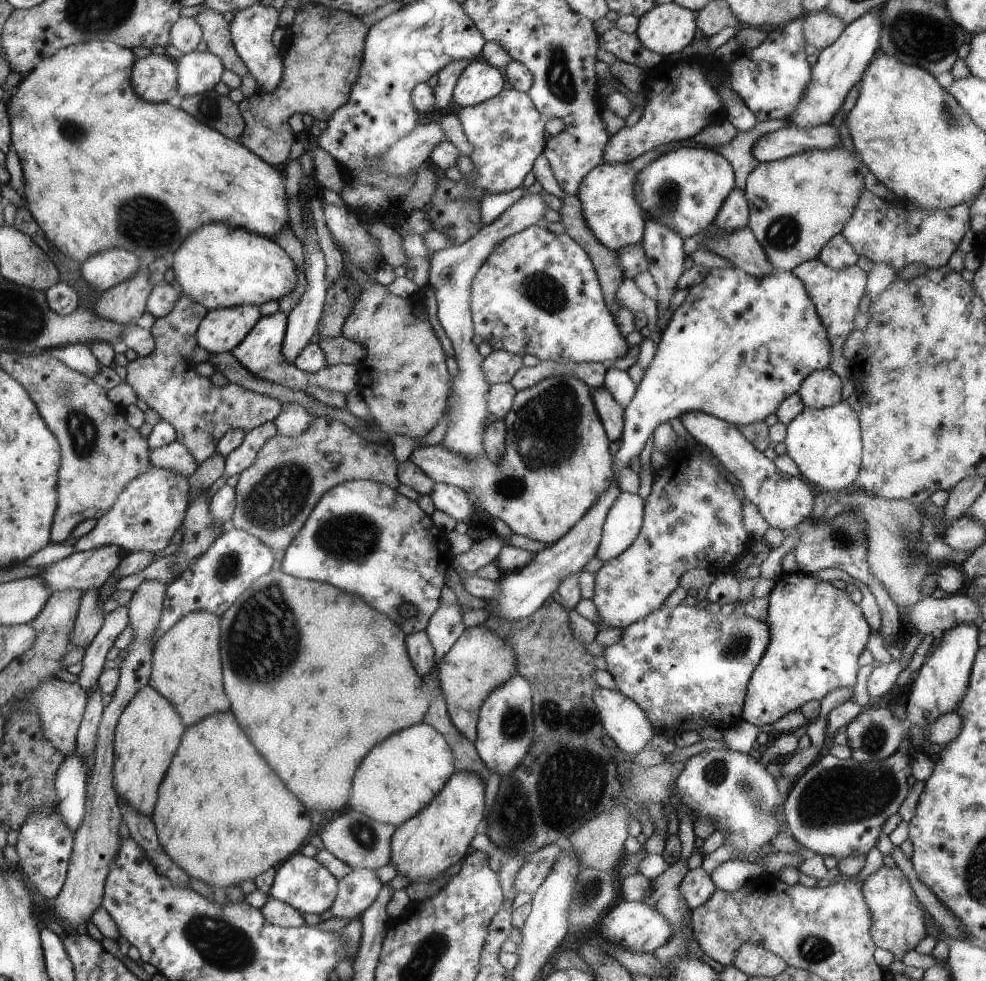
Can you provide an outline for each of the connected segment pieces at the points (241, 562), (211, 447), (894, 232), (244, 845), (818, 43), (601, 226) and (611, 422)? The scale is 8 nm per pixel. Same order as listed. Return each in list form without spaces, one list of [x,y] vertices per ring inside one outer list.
[[[227,528],[223,534],[219,534],[217,540],[203,552],[195,562],[191,562],[191,568],[185,568],[171,584],[166,585],[165,602],[163,603],[163,614],[159,620],[159,628],[151,636],[151,644],[163,636],[170,628],[187,615],[187,612],[195,610],[207,610],[215,616],[225,613],[225,610],[233,604],[235,598],[259,576],[271,571],[275,562],[275,553],[267,548],[258,537],[247,534],[247,532]]]
[[[179,293],[171,311],[166,316],[155,319],[149,331],[154,341],[153,352],[147,356],[137,357],[133,362],[128,362],[125,380],[133,388],[136,398],[143,401],[149,409],[153,409],[161,417],[161,421],[166,421],[175,430],[176,441],[185,446],[197,466],[203,464],[209,456],[214,454],[217,442],[229,430],[239,428],[247,433],[263,422],[275,420],[283,410],[279,402],[269,396],[251,392],[234,383],[214,386],[209,378],[199,376],[196,363],[189,362],[189,354],[197,346],[195,332],[198,331],[199,324],[206,317],[206,312],[202,305]]]
[[[864,189],[859,194],[853,214],[840,232],[858,257],[863,256],[873,264],[887,264],[895,272],[910,264],[923,264],[927,270],[945,266],[949,257],[958,249],[959,242],[970,230],[967,202],[952,208],[919,208],[911,202],[899,204],[873,196]]]
[[[230,710],[213,714],[215,716],[208,715],[203,724],[195,724],[195,728],[193,724],[185,726],[183,748],[179,748],[179,752],[175,752],[175,760],[170,761],[171,772],[166,772],[158,788],[157,804],[150,818],[159,844],[179,868],[190,878],[209,886],[225,888],[238,885],[243,880],[253,881],[267,868],[275,870],[287,856],[299,850],[311,824],[307,810],[293,794],[289,794],[265,760],[261,760],[257,750],[237,726]]]
[[[821,11],[804,14],[802,33],[805,42],[821,51],[830,47],[832,43],[843,33],[846,24],[839,22],[833,14]]]
[[[601,162],[598,167],[591,168],[582,180],[576,198],[581,202],[581,213],[587,228],[605,248],[619,251],[626,246],[640,244],[645,231],[645,214],[634,197],[636,170],[628,163],[608,164]]]
[[[605,388],[593,389],[595,408],[602,418],[603,428],[606,429],[607,440],[611,442],[619,440],[623,431],[623,408],[615,402],[611,394]]]

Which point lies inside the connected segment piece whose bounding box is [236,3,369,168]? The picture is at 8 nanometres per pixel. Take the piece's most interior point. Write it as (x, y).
(321, 56)

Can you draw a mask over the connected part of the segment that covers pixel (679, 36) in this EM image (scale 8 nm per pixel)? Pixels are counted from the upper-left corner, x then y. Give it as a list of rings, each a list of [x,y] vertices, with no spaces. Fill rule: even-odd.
[[[669,2],[639,16],[635,36],[644,48],[664,57],[683,51],[694,39],[696,27],[693,12]]]

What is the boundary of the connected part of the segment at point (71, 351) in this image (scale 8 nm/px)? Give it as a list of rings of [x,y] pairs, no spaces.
[[[65,344],[65,346],[47,349],[44,352],[55,356],[57,360],[61,360],[65,366],[73,368],[75,372],[90,378],[95,378],[101,370],[102,365],[87,344]]]

